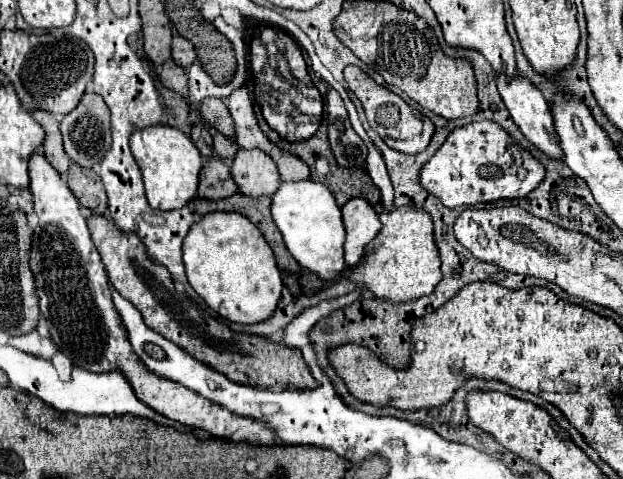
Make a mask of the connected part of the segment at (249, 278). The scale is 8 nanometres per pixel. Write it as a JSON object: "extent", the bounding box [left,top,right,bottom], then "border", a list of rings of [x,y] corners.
{"extent":[184,213,282,323],"border":[[[212,213],[202,217],[184,239],[184,265],[188,281],[204,303],[234,323],[260,323],[272,317],[282,297],[282,279],[274,253],[252,221],[238,213]]]}

